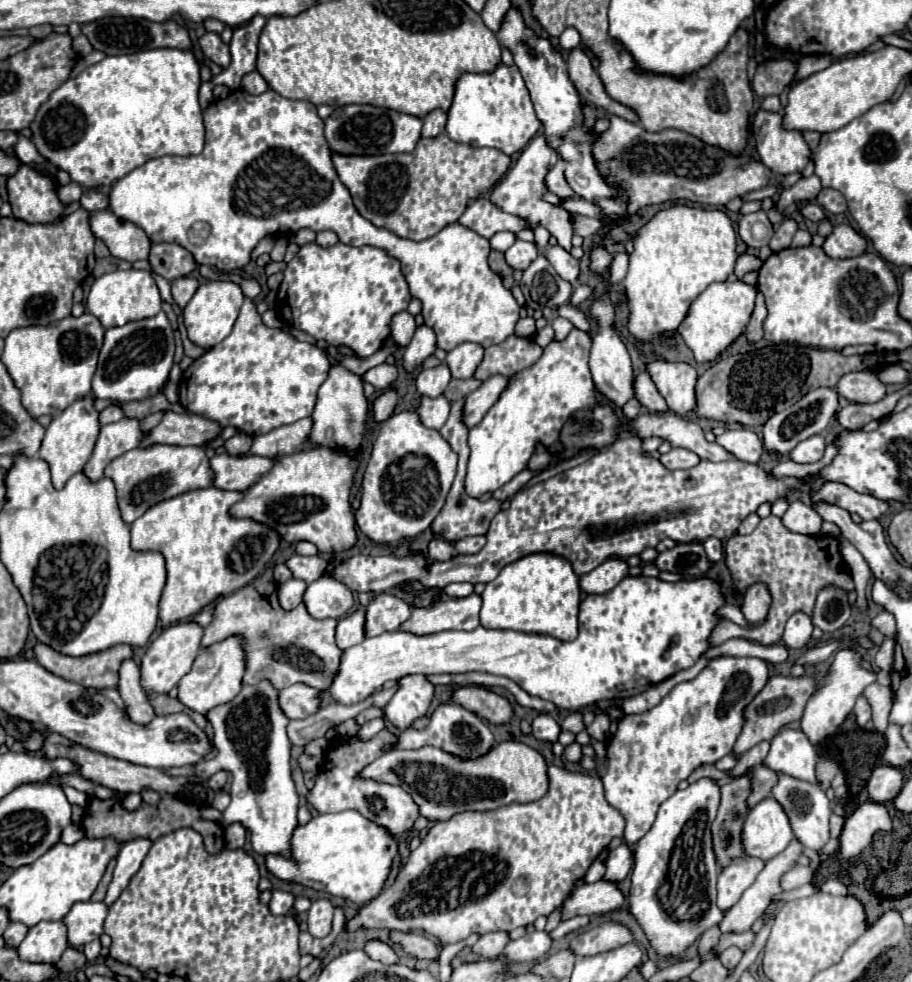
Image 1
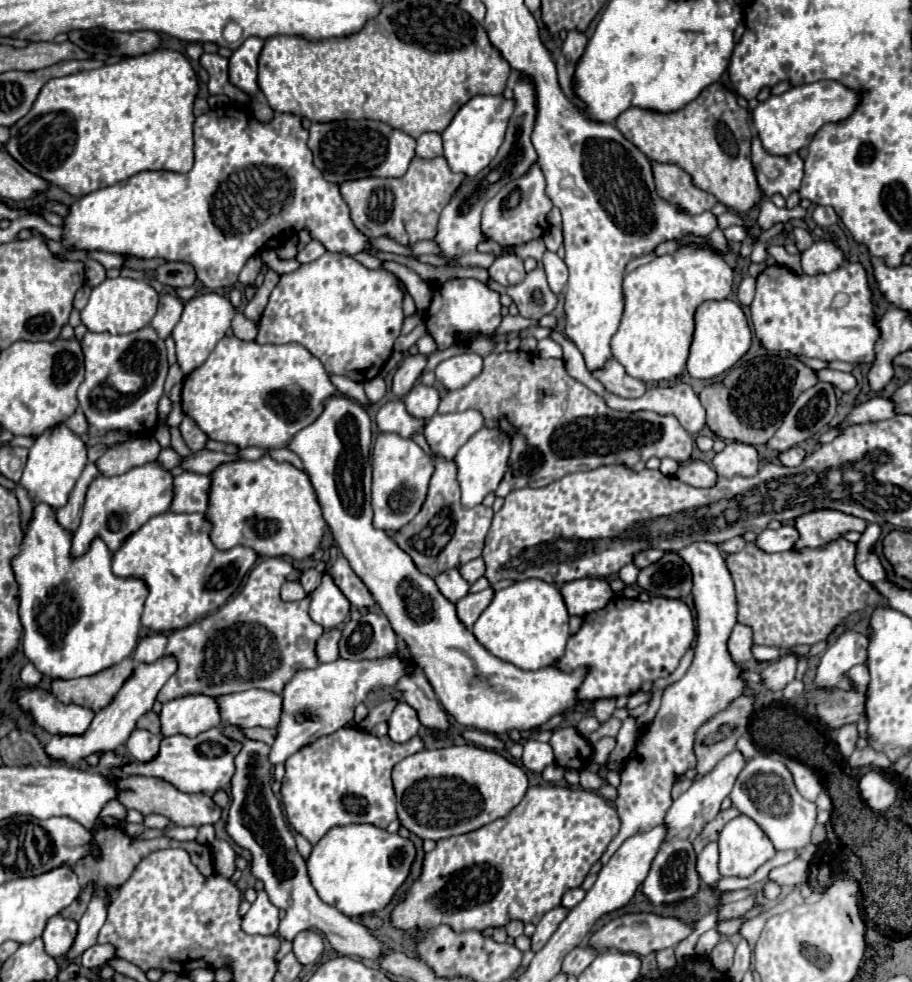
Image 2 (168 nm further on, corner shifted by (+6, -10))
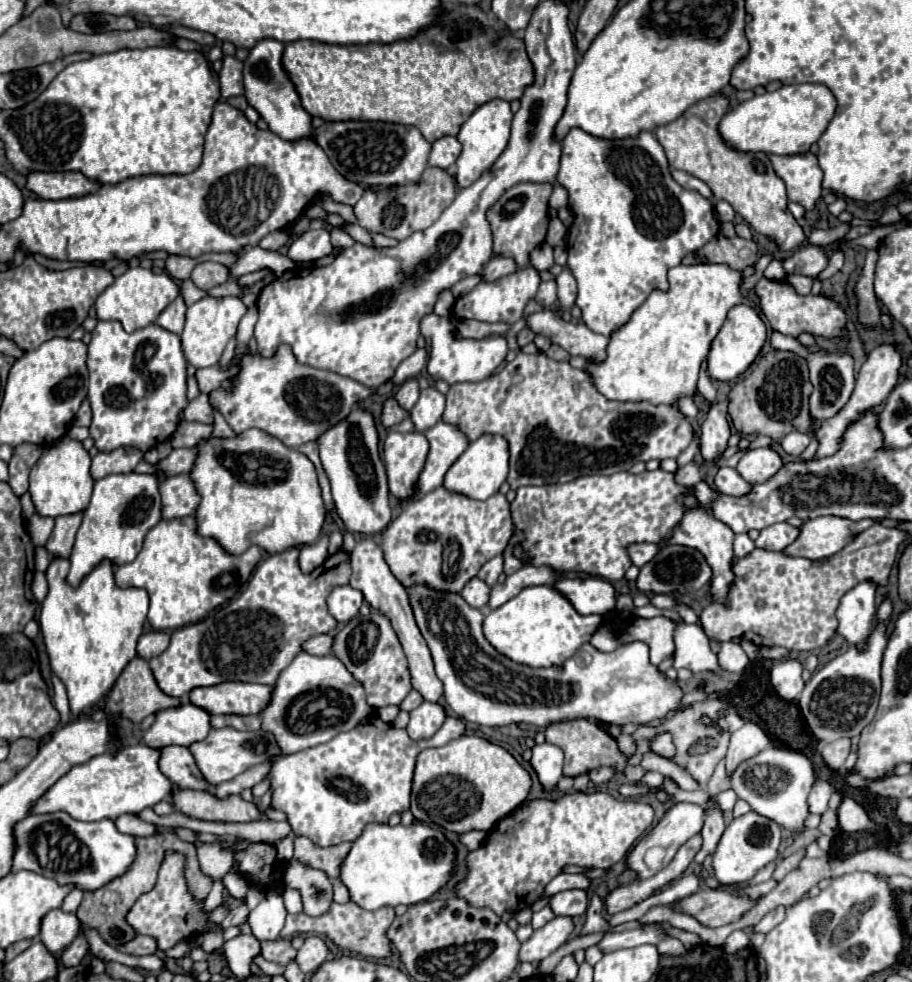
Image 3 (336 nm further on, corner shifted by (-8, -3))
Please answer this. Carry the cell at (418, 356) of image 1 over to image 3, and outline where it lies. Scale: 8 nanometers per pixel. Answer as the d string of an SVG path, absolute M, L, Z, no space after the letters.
M408 379L406 383L400 385L400 389L394 395L394 399L398 401L398 405L402 405L406 411L410 411L414 407L414 403L418 401L418 393L420 393L418 381L416 379Z

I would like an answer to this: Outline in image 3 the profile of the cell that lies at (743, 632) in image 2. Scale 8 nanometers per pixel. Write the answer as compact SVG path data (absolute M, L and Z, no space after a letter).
M722 643L720 645L720 651L718 651L718 665L722 671L728 671L728 673L740 673L748 667L750 659L748 655L744 653L744 649L736 643Z

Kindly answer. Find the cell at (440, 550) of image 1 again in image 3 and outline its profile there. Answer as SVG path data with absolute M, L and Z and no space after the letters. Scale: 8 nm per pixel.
M472 579L460 593L464 597L464 601L474 607L474 609L480 609L480 611L486 611L484 607L488 605L488 599L490 599L490 587L480 581L480 579Z

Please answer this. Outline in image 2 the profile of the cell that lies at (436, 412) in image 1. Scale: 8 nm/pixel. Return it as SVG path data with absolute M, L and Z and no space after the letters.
M402 400L386 402L380 408L376 422L382 432L396 432L402 438L410 438L414 434L424 434L424 428L426 428L426 420L416 420L414 416L408 416L408 410L404 408Z

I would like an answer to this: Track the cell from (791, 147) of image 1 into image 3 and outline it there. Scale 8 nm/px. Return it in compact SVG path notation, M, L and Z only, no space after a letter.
M770 155L776 175L786 183L788 199L800 203L804 209L814 209L822 193L822 169L816 155Z

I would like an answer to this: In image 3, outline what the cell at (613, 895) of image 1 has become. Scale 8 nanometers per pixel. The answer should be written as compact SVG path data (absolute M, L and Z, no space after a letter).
M570 917L552 919L548 925L534 931L526 943L522 943L520 953L518 953L520 963L524 963L524 961L538 963L540 959L548 957L552 951L556 951L570 937L572 929L574 929L574 925L572 925Z

